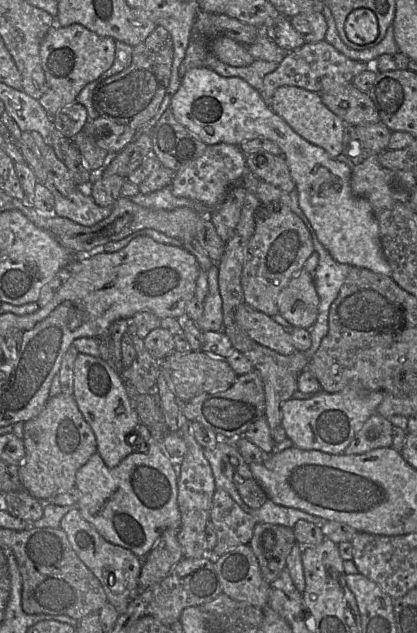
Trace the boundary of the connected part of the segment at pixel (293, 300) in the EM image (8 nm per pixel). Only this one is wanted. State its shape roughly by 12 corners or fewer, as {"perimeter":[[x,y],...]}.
{"perimeter":[[302,269],[280,291],[278,315],[310,330],[319,298]]}

